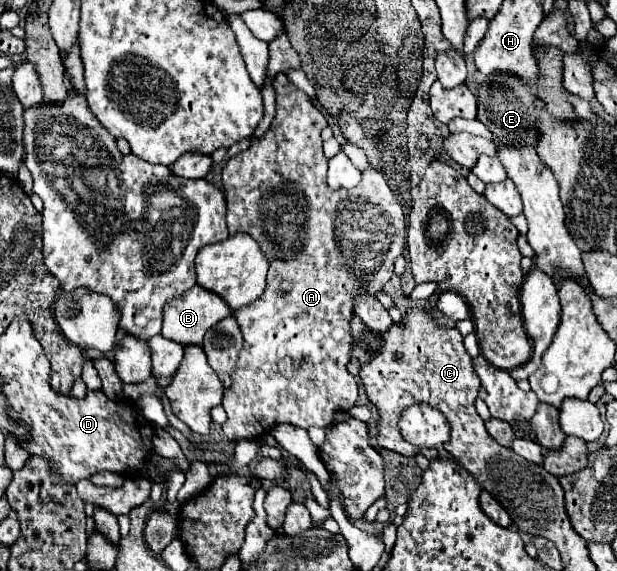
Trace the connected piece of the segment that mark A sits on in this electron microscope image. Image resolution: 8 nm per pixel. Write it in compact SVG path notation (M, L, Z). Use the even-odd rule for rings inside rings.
M279 72L275 76L275 92L277 92L277 114L271 122L271 128L263 134L263 138L251 138L251 148L243 150L241 154L237 154L235 158L229 158L225 168L223 168L223 192L225 192L225 200L227 200L227 226L229 232L247 232L251 234L263 254L269 260L269 274L267 274L267 288L263 292L263 296L259 296L255 302L237 308L233 312L233 316L239 322L239 328L243 332L243 350L239 354L237 360L237 370L233 372L233 384L231 388L225 390L223 396L223 408L227 412L227 422L223 424L223 432L227 434L227 438L231 438L231 442L237 440L255 440L257 436L269 432L273 426L277 424L293 424L299 428L311 428L311 426L319 426L319 428L327 428L331 426L331 422L335 420L337 412L345 412L349 408L355 406L357 396L359 396L359 386L357 380L349 374L347 364L351 360L351 350L353 350L353 336L351 336L351 318L355 316L353 312L353 300L359 294L369 294L369 296L377 296L383 286L391 280L393 276L393 262L395 258L399 258L405 252L405 234L407 234L407 224L405 224L405 214L401 204L397 202L395 194L391 192L387 180L377 172L377 170L369 167L369 170L362 172L362 179L359 185L349 192L349 190L333 190L327 186L327 158L323 156L323 140L321 140L321 130L327 126L327 118L325 114L321 114L321 110L317 110L313 106L313 102L309 100L309 96L299 90L297 86L291 84L291 80L285 76L285 72Z

